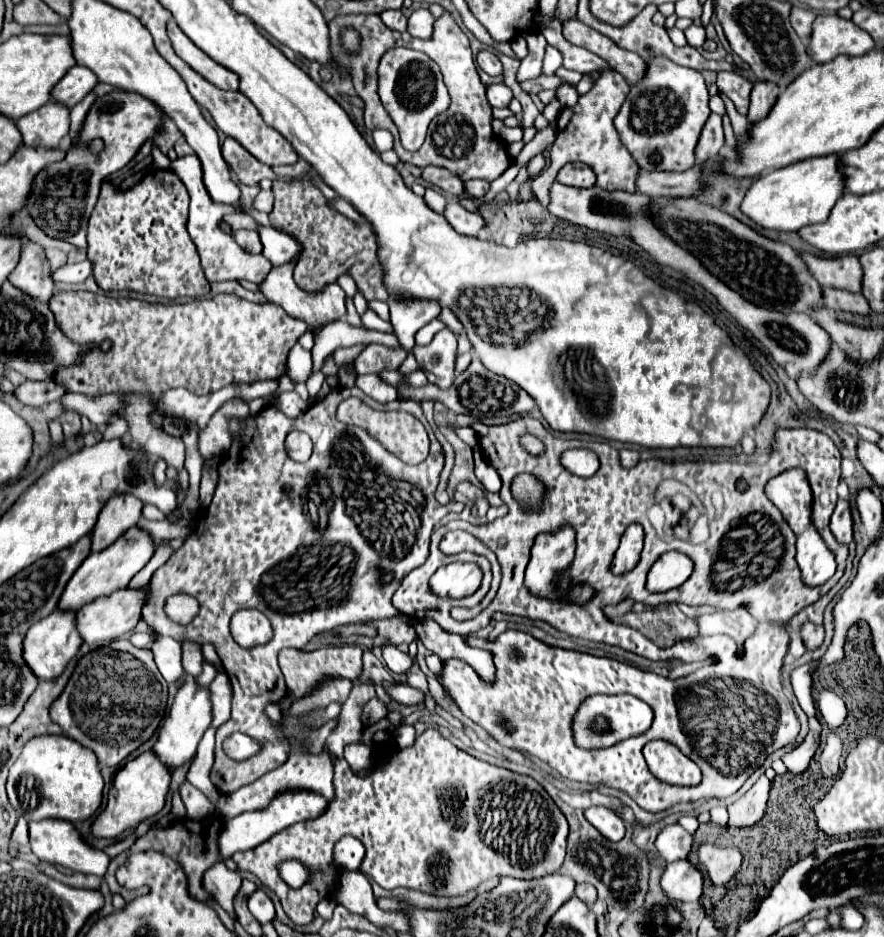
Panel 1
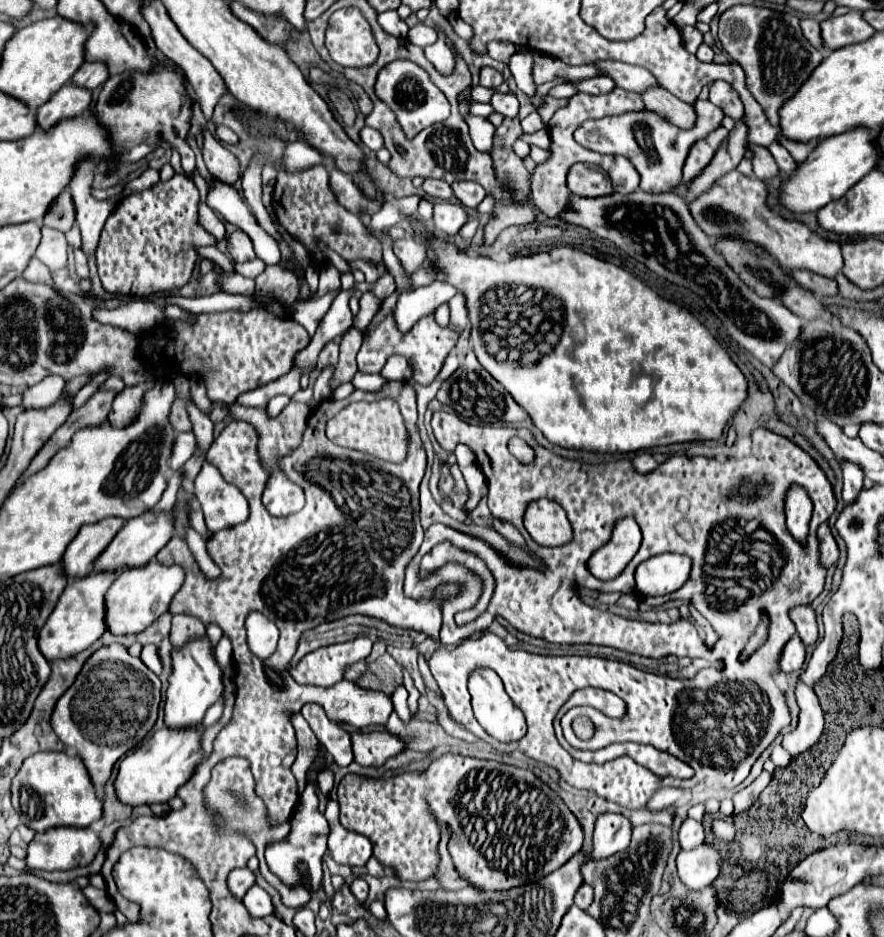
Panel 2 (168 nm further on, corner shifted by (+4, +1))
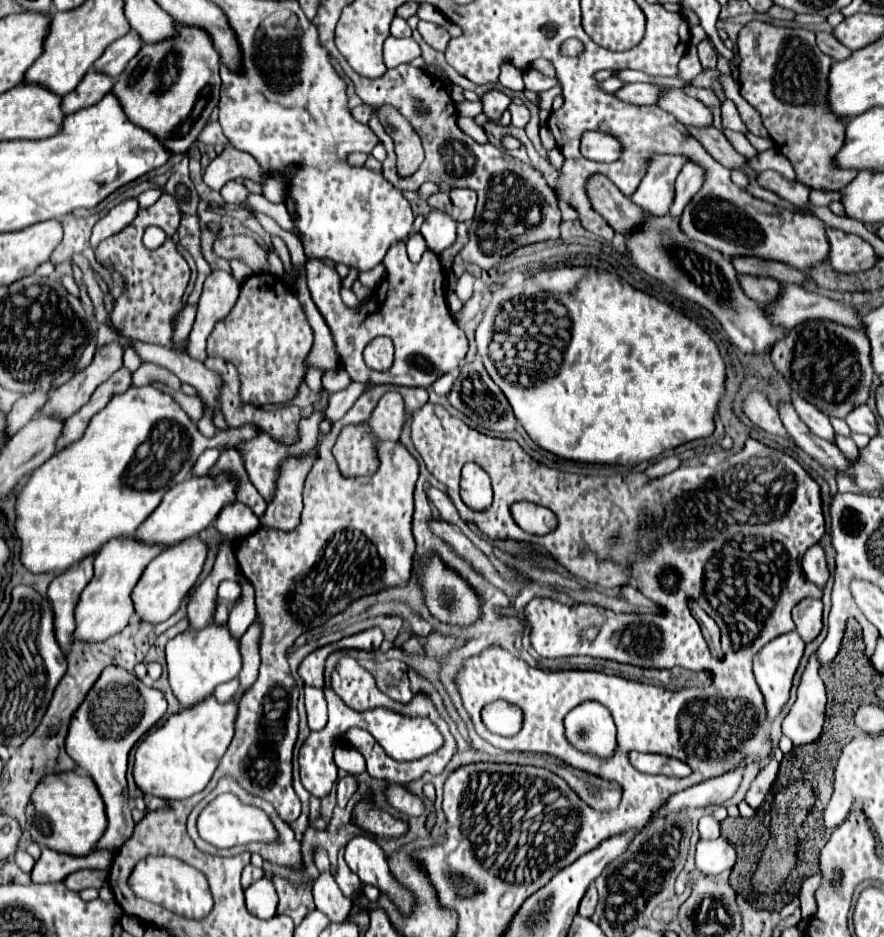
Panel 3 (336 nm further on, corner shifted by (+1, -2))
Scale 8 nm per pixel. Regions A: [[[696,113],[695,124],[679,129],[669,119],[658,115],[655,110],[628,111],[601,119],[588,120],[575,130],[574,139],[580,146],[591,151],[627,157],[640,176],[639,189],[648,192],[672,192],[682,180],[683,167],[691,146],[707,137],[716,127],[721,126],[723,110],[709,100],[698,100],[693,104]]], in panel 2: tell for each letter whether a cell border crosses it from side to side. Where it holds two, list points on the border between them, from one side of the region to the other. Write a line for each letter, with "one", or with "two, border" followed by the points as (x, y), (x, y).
A: one

